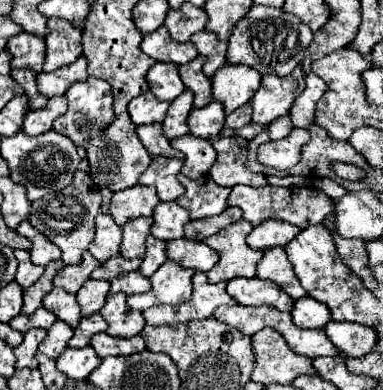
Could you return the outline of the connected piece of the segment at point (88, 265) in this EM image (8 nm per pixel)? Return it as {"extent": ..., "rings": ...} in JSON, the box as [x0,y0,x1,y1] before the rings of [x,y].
{"extent":[52,251,100,293],"rings":[[[88,251],[82,255],[82,261],[78,265],[64,265],[52,279],[54,287],[60,287],[68,293],[76,293],[84,281],[90,279],[90,273],[100,267],[100,261],[94,259]]]}

